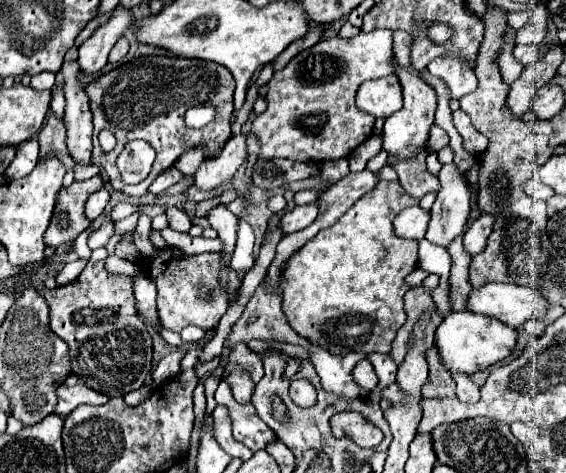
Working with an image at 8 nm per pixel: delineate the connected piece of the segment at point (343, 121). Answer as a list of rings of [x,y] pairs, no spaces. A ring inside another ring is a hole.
[[[389,30],[359,32],[347,40],[331,36],[299,52],[267,82],[267,110],[255,118],[249,130],[261,144],[257,158],[289,158],[305,164],[347,158],[373,134],[375,124],[373,116],[357,108],[357,88],[365,80],[393,74],[391,56]]]

